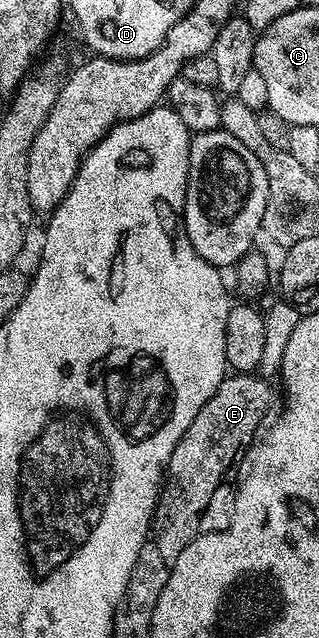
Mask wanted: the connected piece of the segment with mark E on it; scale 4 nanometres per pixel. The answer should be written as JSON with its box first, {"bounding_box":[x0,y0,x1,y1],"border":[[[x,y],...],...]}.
{"bounding_box":[151,374,273,561],"border":[[[229,374],[217,392],[195,414],[195,422],[187,426],[185,437],[175,446],[165,470],[157,509],[153,512],[151,542],[159,546],[159,554],[173,561],[202,531],[201,519],[225,476],[225,471],[252,449],[265,420],[265,411],[273,404],[273,388],[260,374]]]}

